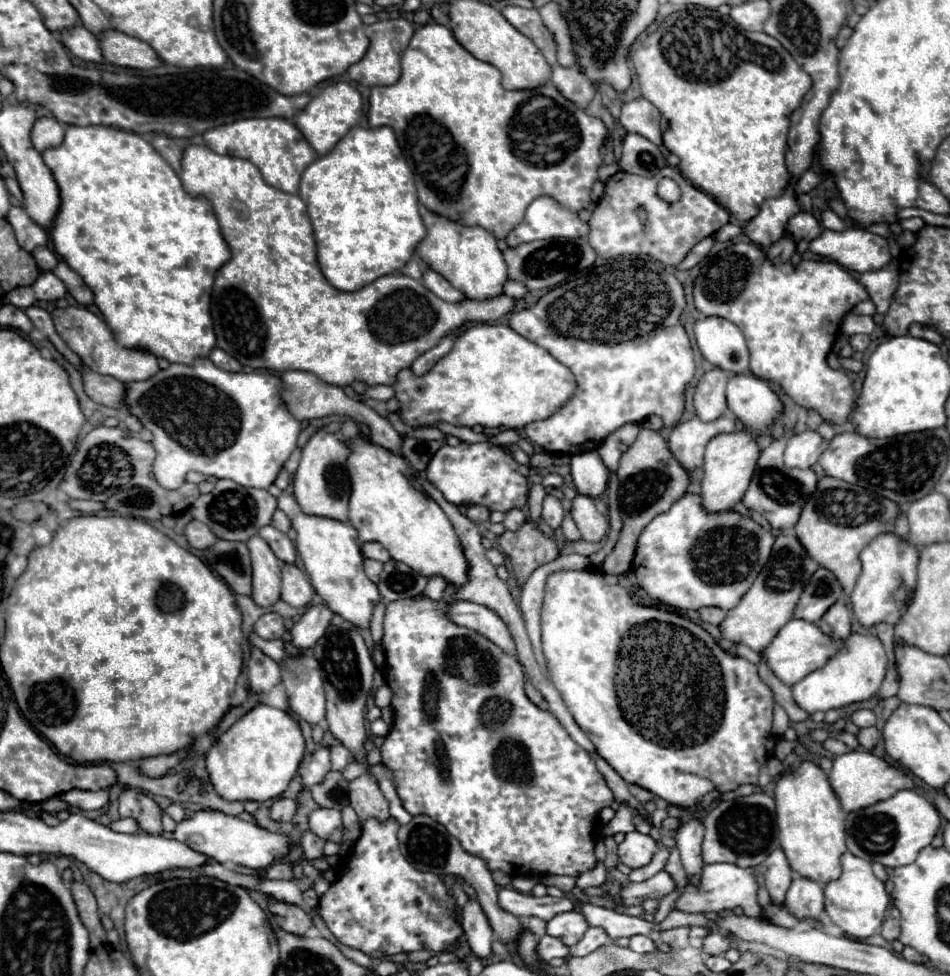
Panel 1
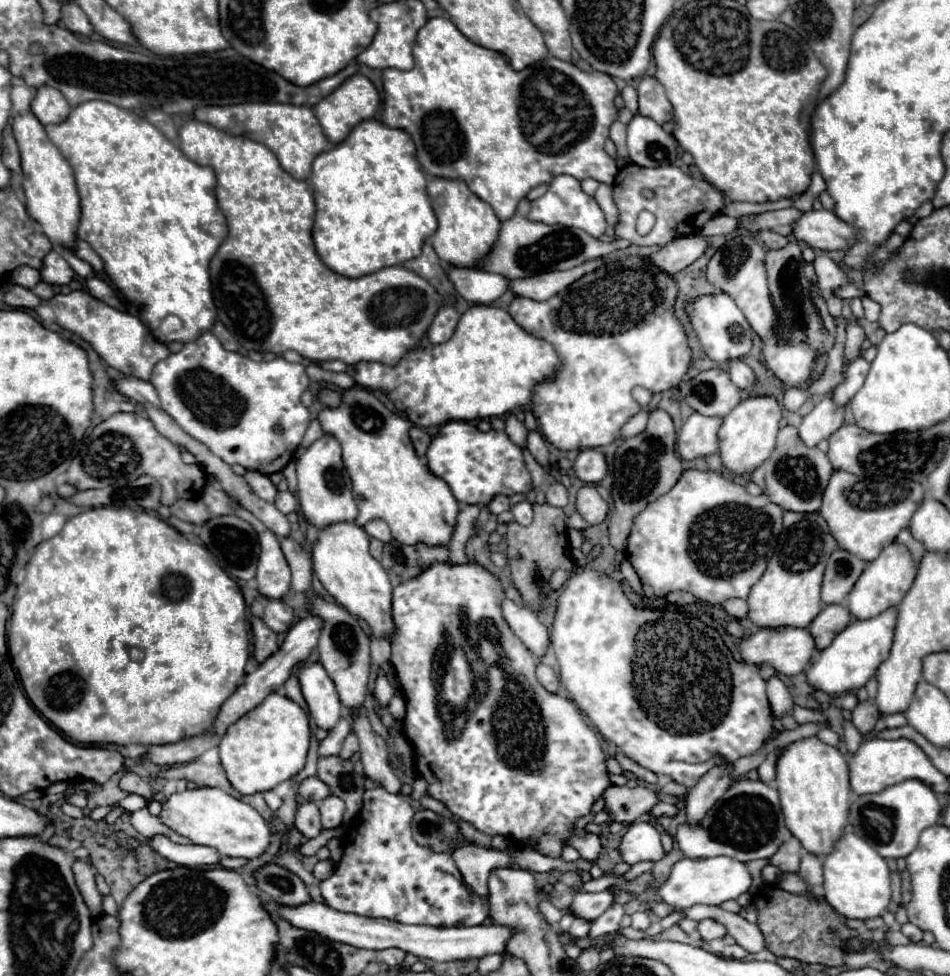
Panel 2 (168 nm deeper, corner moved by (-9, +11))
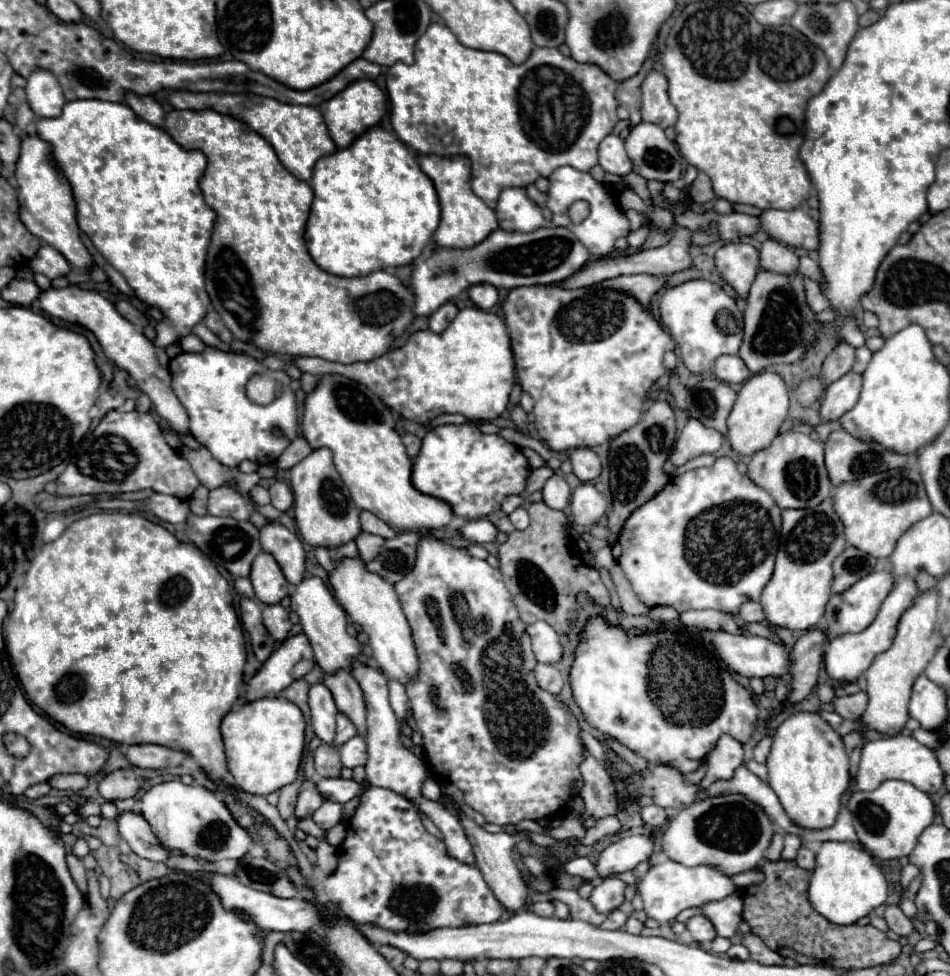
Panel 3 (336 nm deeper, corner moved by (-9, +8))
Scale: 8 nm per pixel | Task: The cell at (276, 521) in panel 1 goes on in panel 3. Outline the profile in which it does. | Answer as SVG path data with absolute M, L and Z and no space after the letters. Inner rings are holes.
M277 481L275 485L271 485L269 489L271 493L271 505L279 511L289 511L293 507L293 491L287 483L281 483Z

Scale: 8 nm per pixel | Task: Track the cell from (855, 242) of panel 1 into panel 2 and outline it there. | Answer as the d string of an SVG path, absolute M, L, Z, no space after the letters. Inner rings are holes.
M809 210L793 222L793 236L811 248L845 250L855 240L855 228L829 210Z

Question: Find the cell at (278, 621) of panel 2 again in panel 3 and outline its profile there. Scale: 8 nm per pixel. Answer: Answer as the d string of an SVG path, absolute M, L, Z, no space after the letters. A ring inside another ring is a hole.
M265 605L263 607L263 623L267 627L267 631L273 635L273 639L283 641L289 635L291 629L291 617L289 617L289 609L285 609L283 605Z

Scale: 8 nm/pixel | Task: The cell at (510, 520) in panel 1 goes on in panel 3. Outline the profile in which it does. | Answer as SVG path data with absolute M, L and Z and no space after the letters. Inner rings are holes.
M525 507L515 509L515 511L509 515L509 519L511 519L511 523L513 523L517 529L525 529L525 527L529 527L529 513L527 513Z

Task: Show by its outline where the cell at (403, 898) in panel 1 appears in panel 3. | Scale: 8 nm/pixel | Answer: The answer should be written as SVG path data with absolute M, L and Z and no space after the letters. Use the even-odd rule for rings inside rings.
M367 787L361 795L361 805L347 823L347 837L337 849L339 865L333 875L323 881L319 893L321 903L337 907L355 923L375 923L391 931L423 933L437 927L463 927L493 923L501 917L503 907L487 887L481 871L473 865L459 863L449 857L445 843L423 827L413 803L399 793L383 787Z

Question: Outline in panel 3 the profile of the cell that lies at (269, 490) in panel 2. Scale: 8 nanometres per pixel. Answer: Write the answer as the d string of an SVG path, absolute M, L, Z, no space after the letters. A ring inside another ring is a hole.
M255 485L255 487L251 489L251 499L253 499L257 505L269 505L269 503L271 503L269 491L267 491L265 487L261 487L261 485Z

